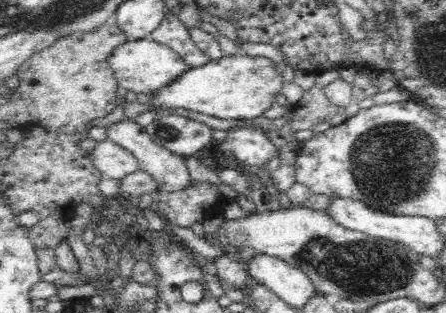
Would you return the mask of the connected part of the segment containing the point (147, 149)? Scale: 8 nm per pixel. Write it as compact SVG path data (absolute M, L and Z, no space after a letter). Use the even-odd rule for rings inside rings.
M125 118L120 122L107 125L105 128L107 128L107 139L131 152L137 158L139 170L151 174L157 183L157 192L177 193L183 191L191 183L191 177L185 164L186 158L155 143L154 139L151 139L151 136L146 132L146 128L141 127L136 121Z

